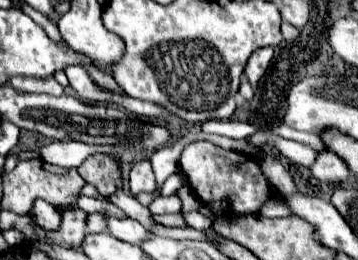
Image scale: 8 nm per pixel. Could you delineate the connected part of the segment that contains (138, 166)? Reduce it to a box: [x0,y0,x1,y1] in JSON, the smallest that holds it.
[129,159,157,195]

